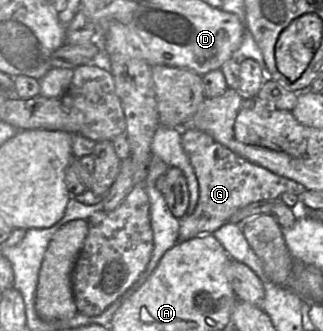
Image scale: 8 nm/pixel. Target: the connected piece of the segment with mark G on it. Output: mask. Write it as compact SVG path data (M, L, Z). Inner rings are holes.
M190 126L181 130L183 149L188 155L198 179L199 199L193 213L180 220L179 241L213 234L230 222L235 212L251 203L277 200L285 192L299 196L306 191L302 184L250 162L202 130Z

